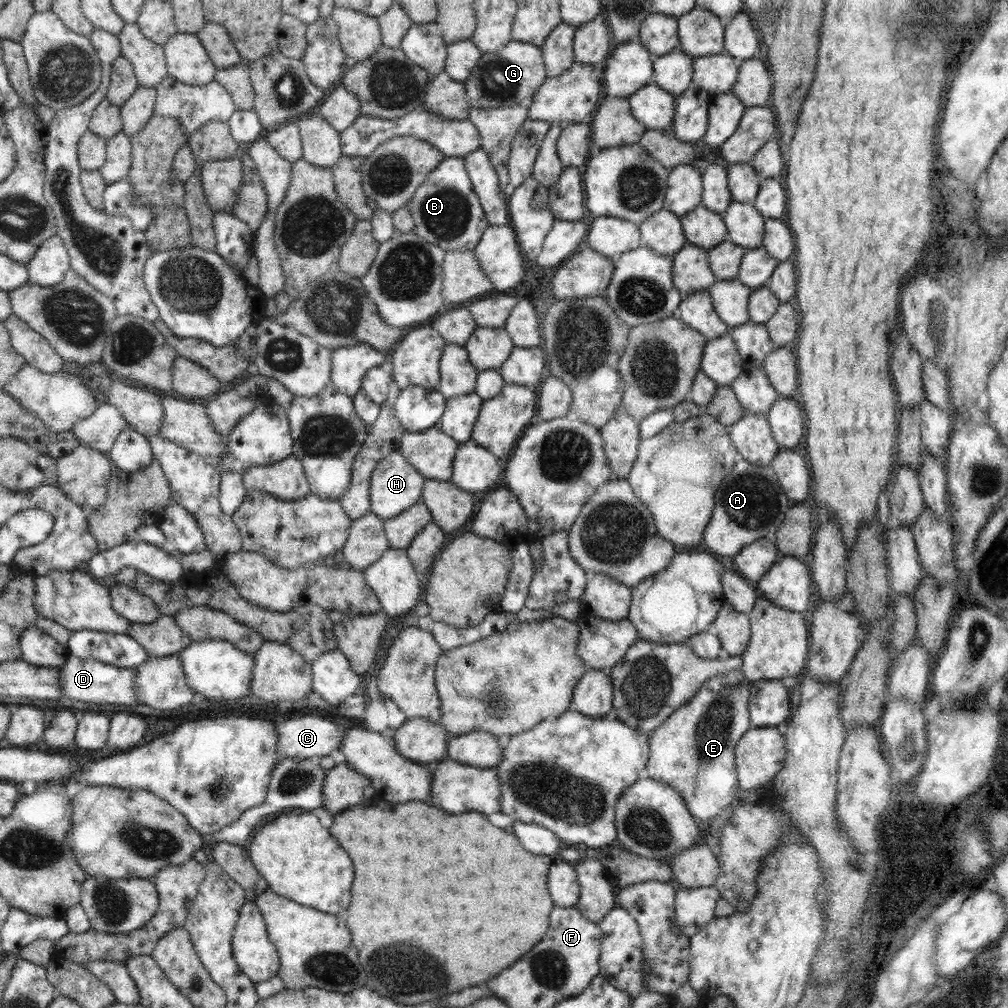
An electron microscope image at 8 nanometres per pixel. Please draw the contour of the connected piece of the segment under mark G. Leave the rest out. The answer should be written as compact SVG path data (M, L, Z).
M510 39L504 46L498 48L496 52L481 53L476 66L472 69L470 76L468 76L468 79L463 84L467 101L472 107L510 108L512 106L522 105L524 108L528 108L532 102L532 97L537 93L538 88L542 87L546 79L546 68L542 58L541 47Z

